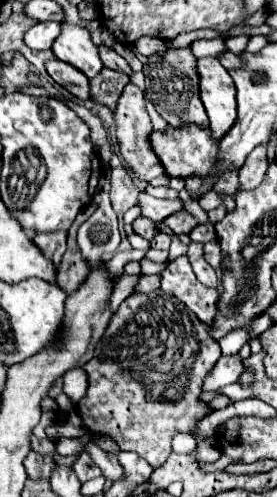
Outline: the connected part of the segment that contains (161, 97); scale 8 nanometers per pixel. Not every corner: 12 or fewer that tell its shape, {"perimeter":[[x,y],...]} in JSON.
{"perimeter":[[190,47],[144,65],[162,119],[208,125]]}

